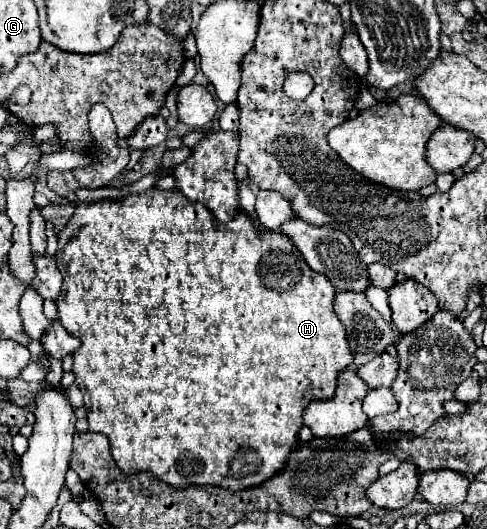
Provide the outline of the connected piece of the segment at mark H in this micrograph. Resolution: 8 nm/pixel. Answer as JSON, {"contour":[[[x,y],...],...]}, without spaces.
{"contour":[[[151,187],[143,193],[127,193],[119,199],[79,203],[69,223],[57,233],[57,239],[59,247],[55,259],[63,275],[61,295],[55,301],[59,307],[57,317],[73,337],[81,339],[81,347],[73,353],[75,383],[85,399],[89,429],[109,437],[115,463],[125,473],[149,471],[173,487],[217,485],[239,491],[255,487],[275,475],[285,465],[291,447],[299,443],[303,409],[313,399],[331,399],[339,373],[353,363],[345,327],[333,311],[335,289],[331,281],[307,267],[291,239],[279,235],[279,231],[259,229],[243,209],[231,223],[215,223],[207,207],[183,199],[175,187],[167,191]]]}

